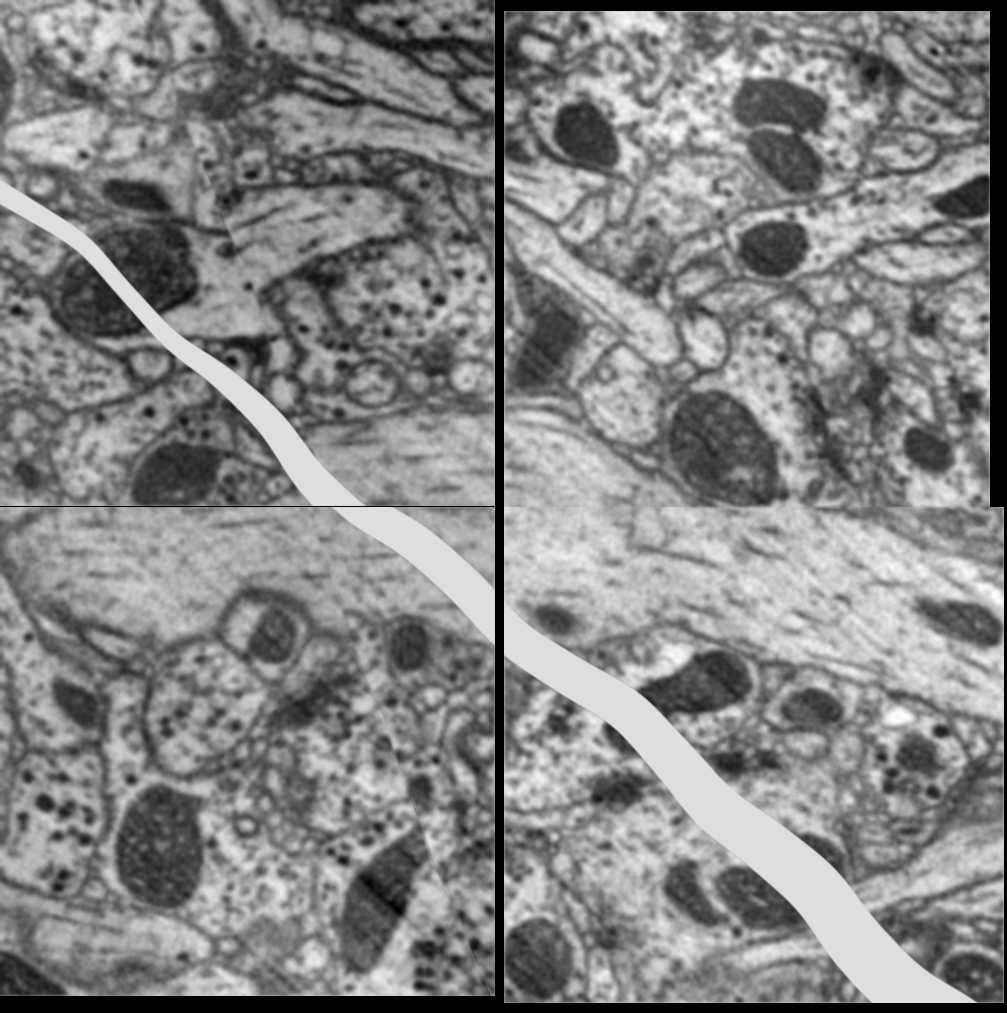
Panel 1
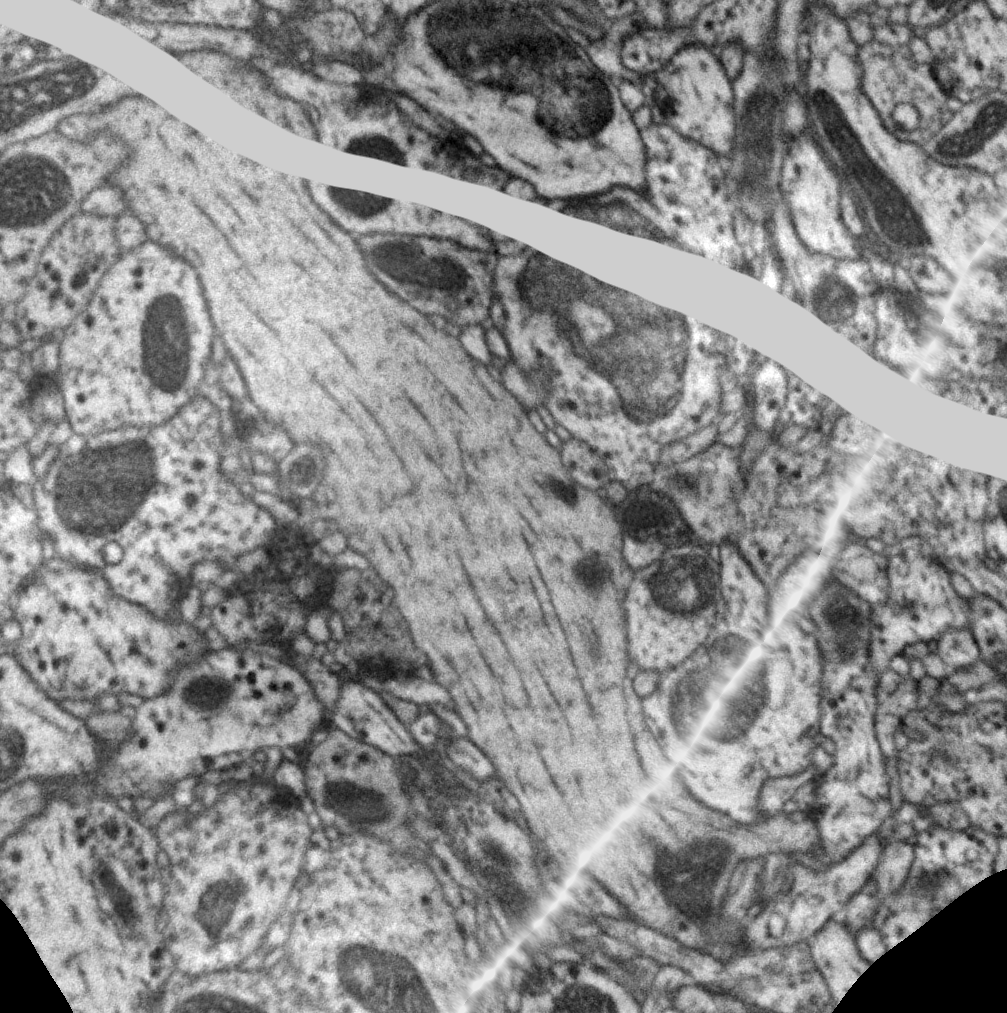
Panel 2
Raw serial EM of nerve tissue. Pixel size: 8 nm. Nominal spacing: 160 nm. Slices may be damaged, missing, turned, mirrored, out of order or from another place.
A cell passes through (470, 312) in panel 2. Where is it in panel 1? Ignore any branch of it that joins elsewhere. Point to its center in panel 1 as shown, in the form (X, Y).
(193, 472)

